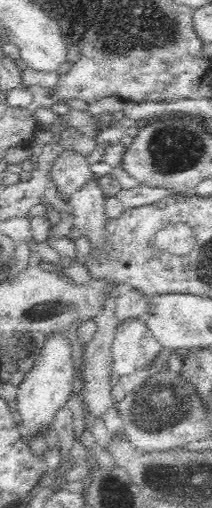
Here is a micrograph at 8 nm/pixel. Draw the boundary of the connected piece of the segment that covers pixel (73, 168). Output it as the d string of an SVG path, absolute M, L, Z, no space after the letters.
M61 151L54 161L51 174L55 180L57 192L62 194L62 200L66 203L96 177L90 169L88 158L80 152Z

